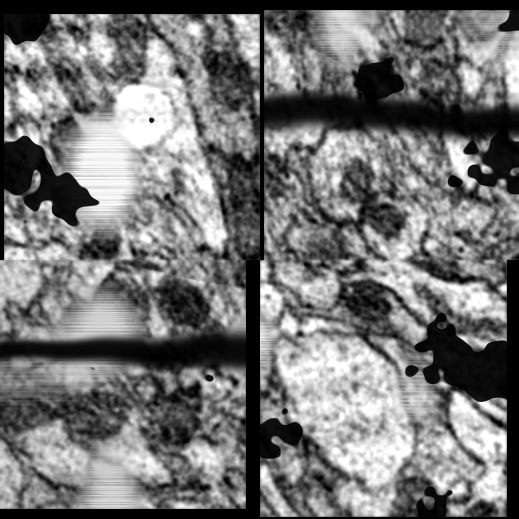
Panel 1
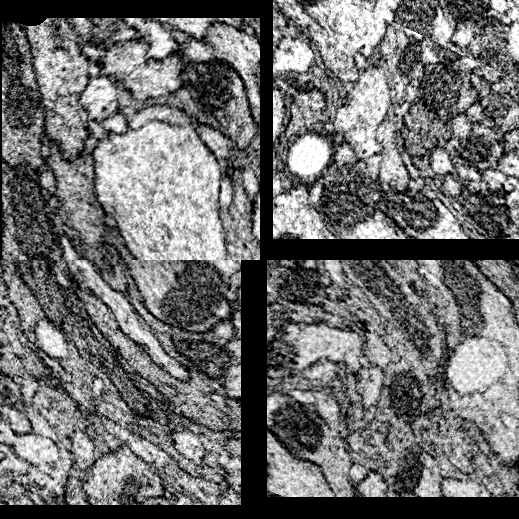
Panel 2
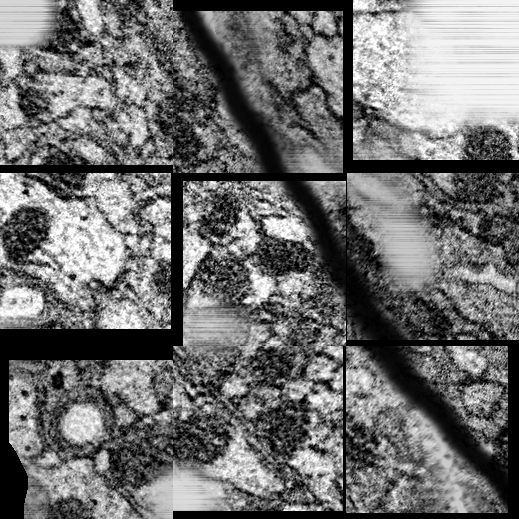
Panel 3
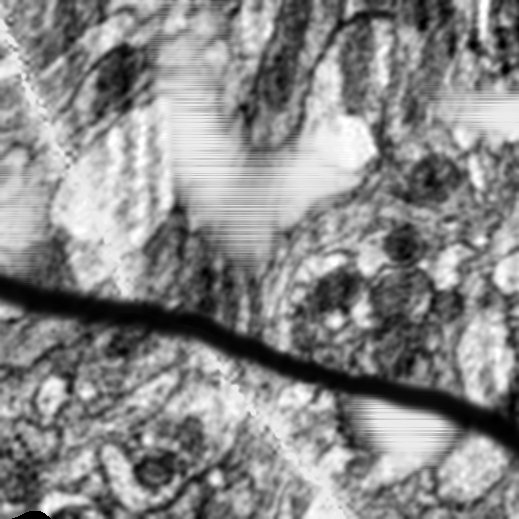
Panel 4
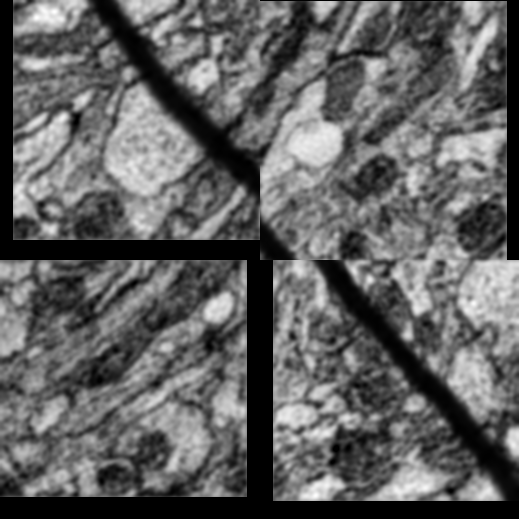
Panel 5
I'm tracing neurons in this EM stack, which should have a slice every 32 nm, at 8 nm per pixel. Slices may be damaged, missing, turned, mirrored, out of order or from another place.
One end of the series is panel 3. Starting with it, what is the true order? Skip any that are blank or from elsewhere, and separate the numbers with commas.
3, 1, 5, 2, 4

